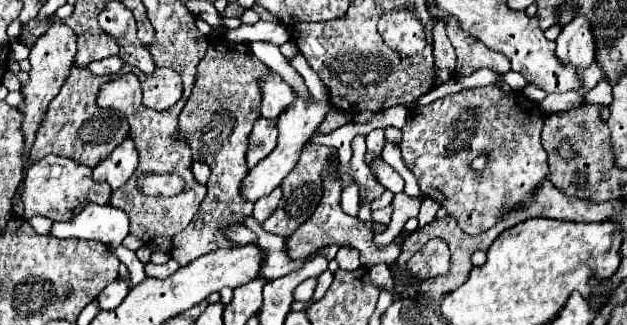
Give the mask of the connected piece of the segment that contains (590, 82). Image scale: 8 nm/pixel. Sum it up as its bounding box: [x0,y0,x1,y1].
[577,64,605,94]

